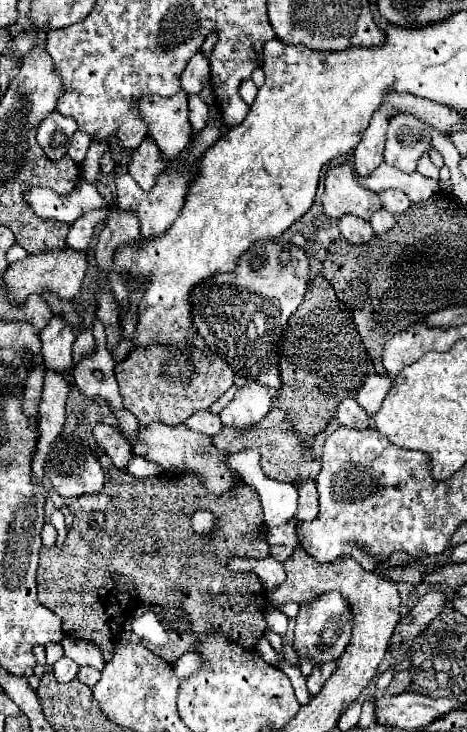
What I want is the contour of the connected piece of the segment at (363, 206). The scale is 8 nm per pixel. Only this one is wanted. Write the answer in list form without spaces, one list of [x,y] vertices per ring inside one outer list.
[[[345,162],[335,166],[325,176],[323,212],[329,218],[341,218],[345,214],[369,220],[373,212],[381,210],[381,200],[373,190],[365,190],[357,184],[351,166]]]

